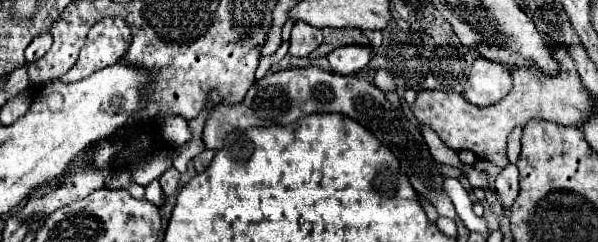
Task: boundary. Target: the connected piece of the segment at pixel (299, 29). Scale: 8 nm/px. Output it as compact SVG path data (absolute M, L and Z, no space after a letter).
M296 22L290 36L290 50L292 56L308 56L314 48L322 44L322 30L312 28L306 22Z

